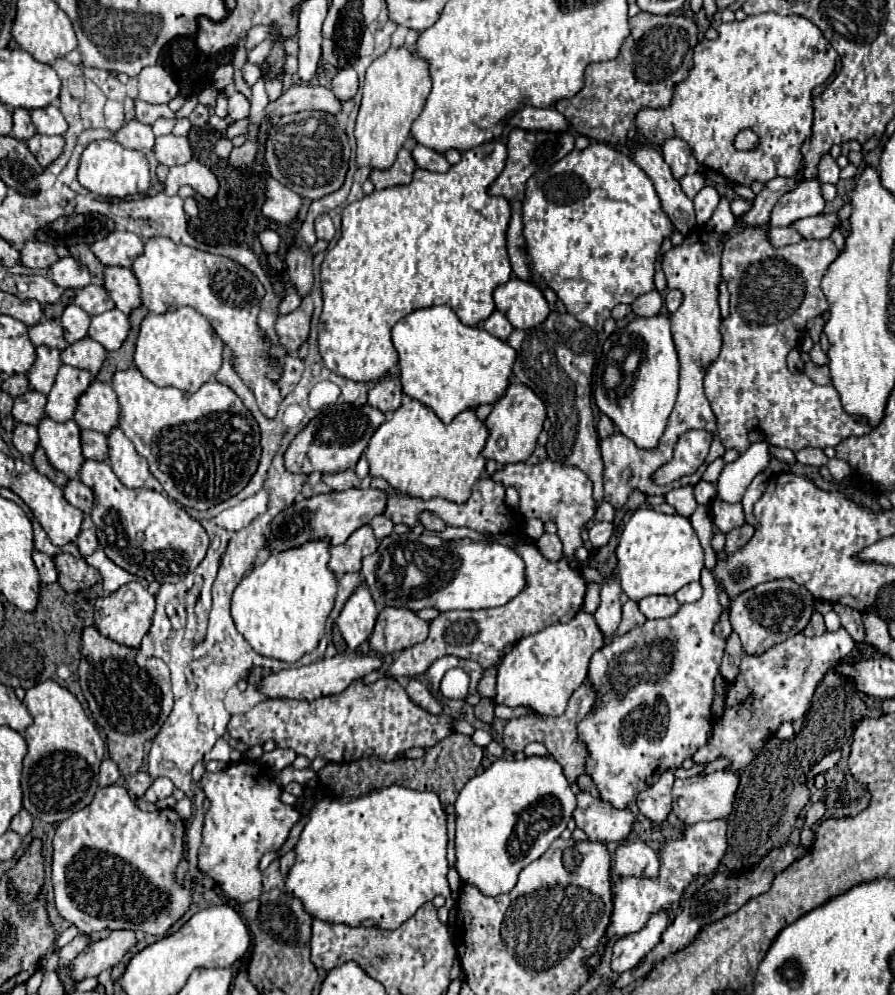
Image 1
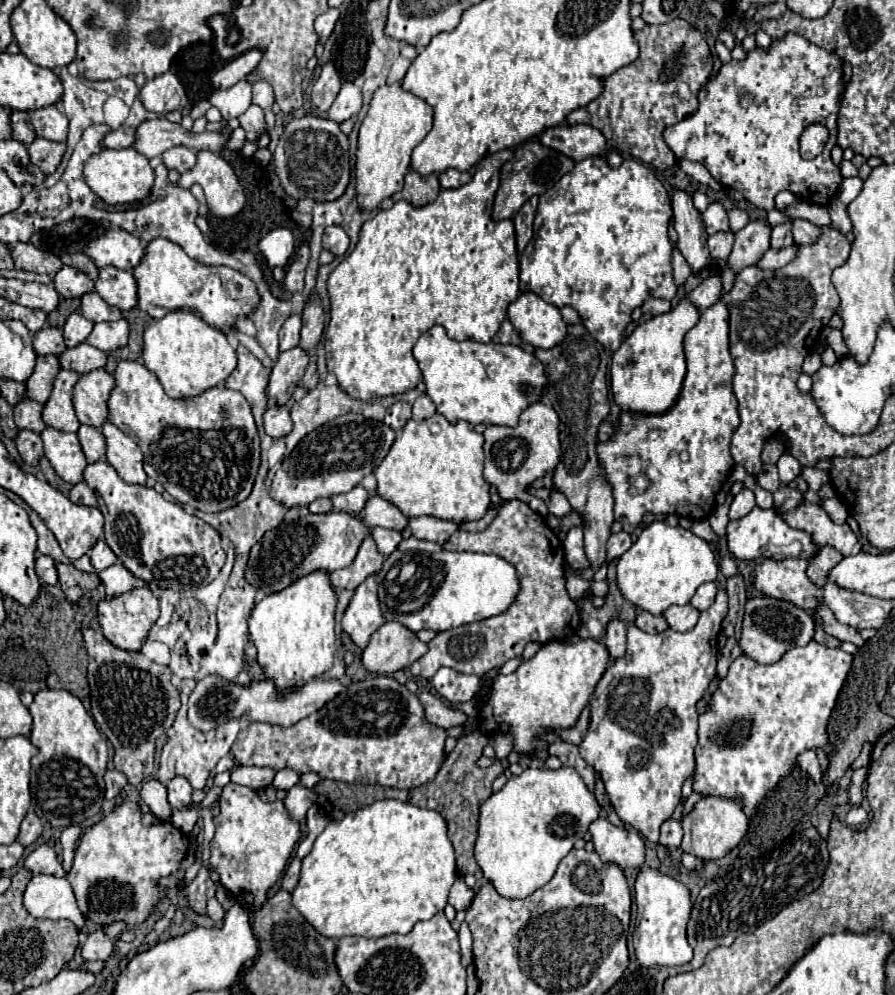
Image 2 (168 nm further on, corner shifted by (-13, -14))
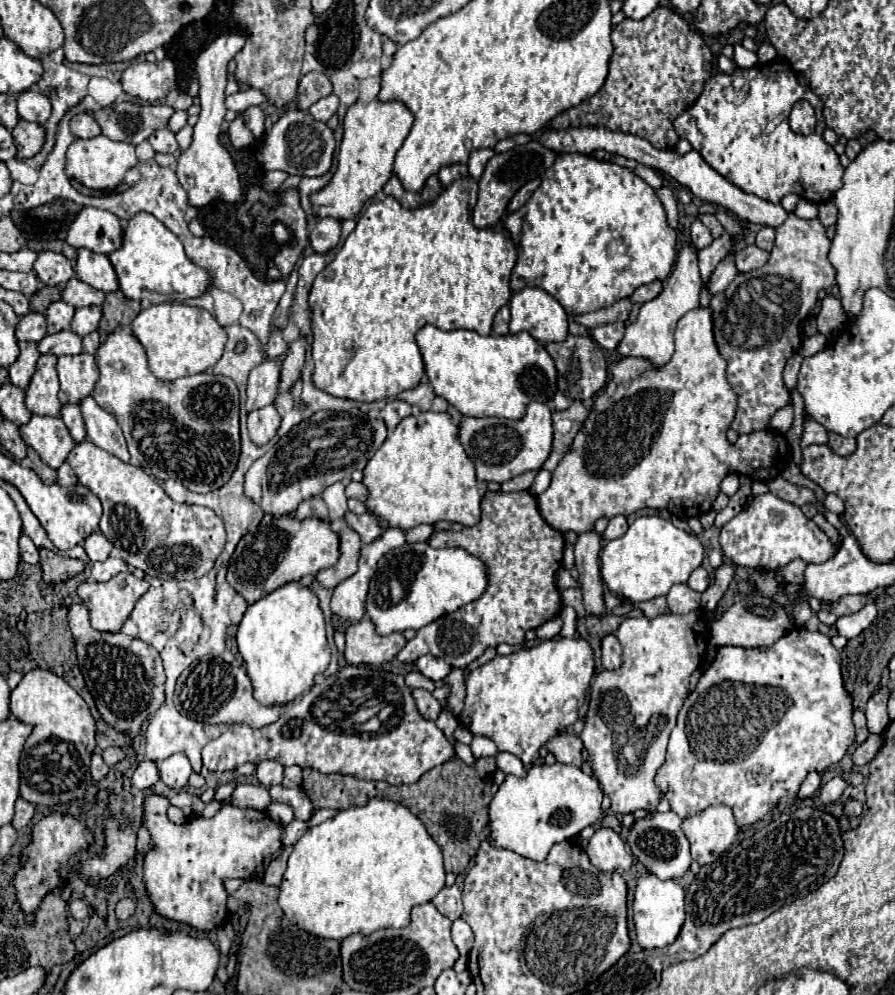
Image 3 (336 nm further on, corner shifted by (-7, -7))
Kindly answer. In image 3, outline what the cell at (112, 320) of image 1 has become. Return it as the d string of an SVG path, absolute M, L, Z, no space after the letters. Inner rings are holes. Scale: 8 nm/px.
M93 306L93 308L77 308L75 316L73 316L73 324L71 330L79 336L85 336L93 330L99 328L99 320L101 320L101 308Z

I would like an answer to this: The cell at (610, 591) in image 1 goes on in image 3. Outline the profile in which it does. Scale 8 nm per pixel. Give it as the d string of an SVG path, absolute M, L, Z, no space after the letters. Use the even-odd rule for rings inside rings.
M609 634L609 636L603 638L603 668L605 670L615 670L621 664L623 664L621 644L613 634Z

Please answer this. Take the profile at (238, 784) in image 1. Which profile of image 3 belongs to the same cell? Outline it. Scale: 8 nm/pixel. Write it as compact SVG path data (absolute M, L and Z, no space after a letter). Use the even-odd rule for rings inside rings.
M149 794L143 802L143 826L151 834L153 848L143 858L143 882L153 904L153 910L169 920L193 926L199 932L211 932L227 918L227 892L223 888L225 878L251 878L255 868L273 852L281 848L283 826L273 822L265 812L241 810L225 804L213 818L195 816L189 822L173 824L167 818L169 800L163 794Z

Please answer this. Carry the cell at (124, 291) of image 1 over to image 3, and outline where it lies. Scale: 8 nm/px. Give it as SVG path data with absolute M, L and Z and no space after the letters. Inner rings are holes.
M79 248L73 270L79 280L91 284L93 288L97 288L105 294L119 288L117 274L105 254L95 254L87 248Z

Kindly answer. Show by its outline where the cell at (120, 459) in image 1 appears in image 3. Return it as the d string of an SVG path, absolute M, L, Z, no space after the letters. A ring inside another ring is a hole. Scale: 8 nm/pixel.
M91 396L81 400L79 408L83 414L83 422L85 422L89 440L95 446L115 454L123 462L129 462L127 444L125 444L125 438L123 438L123 432L121 432L117 420L109 412L105 412L101 406L97 406L97 402Z

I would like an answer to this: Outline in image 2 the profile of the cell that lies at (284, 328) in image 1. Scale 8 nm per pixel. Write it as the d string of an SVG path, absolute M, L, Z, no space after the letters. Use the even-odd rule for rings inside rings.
M301 347L283 351L269 377L269 387L267 387L269 401L277 405L285 405L287 399L293 395L295 387L299 385L307 363L309 363L309 355Z

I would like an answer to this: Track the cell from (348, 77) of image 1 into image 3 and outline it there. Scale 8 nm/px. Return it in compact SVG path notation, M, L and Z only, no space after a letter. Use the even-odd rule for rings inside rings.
M329 94L329 96L321 98L319 102L315 102L315 104L309 108L309 114L311 114L315 120L327 122L327 120L337 112L337 106L339 106L339 98L337 98L335 94Z

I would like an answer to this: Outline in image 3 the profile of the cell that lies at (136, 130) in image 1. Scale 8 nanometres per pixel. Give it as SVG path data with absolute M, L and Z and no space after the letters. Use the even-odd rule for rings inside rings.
M77 114L77 116L73 116L69 120L69 128L71 128L71 134L75 138L93 138L93 136L101 134L99 124L89 114Z

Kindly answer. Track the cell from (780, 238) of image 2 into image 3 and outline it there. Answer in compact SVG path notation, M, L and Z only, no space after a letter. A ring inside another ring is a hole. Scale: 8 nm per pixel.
M763 226L759 232L757 232L757 240L755 244L761 248L761 250L771 250L773 248L773 240L775 240L775 230L771 226Z

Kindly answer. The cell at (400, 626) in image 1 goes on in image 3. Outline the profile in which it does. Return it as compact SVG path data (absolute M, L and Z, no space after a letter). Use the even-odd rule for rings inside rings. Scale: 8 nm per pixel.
M363 616L359 622L345 630L345 660L347 664L383 664L397 656L405 646L405 638L399 632L389 636L375 634L373 622Z

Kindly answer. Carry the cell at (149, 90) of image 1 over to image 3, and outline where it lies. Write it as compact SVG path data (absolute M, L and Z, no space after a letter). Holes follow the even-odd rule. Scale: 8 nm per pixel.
M169 58L161 62L133 62L121 74L123 90L143 102L157 102L165 98L169 90L175 88L175 84L175 64Z

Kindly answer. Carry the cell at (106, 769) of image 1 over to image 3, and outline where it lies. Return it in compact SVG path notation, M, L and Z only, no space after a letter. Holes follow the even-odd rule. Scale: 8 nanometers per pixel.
M93 754L93 758L91 758L91 778L95 782L99 782L101 778L107 776L107 772L109 772L109 766L103 762L103 758L99 754Z

